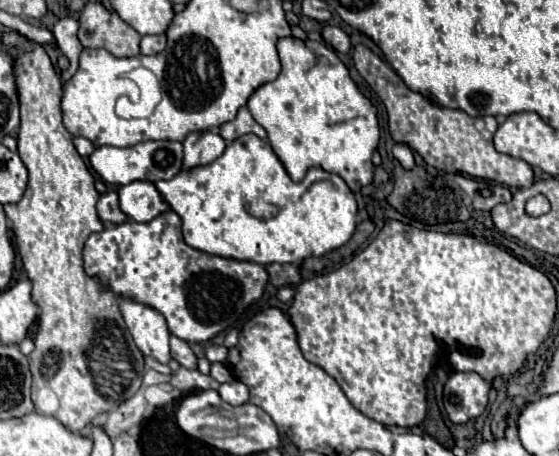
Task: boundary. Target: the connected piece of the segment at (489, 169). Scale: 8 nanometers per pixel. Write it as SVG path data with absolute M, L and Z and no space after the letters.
M356 45L354 53L354 67L358 73L368 81L368 85L378 93L382 103L388 111L388 125L390 135L396 143L408 145L416 151L430 167L446 173L464 173L470 177L490 179L508 187L530 187L534 181L534 173L528 163L522 159L514 159L510 155L502 155L492 145L492 129L498 127L494 117L482 119L484 125L476 125L476 119L466 115L458 109L442 109L434 105L428 97L410 91L400 77L392 71L392 67L374 55L368 47Z

